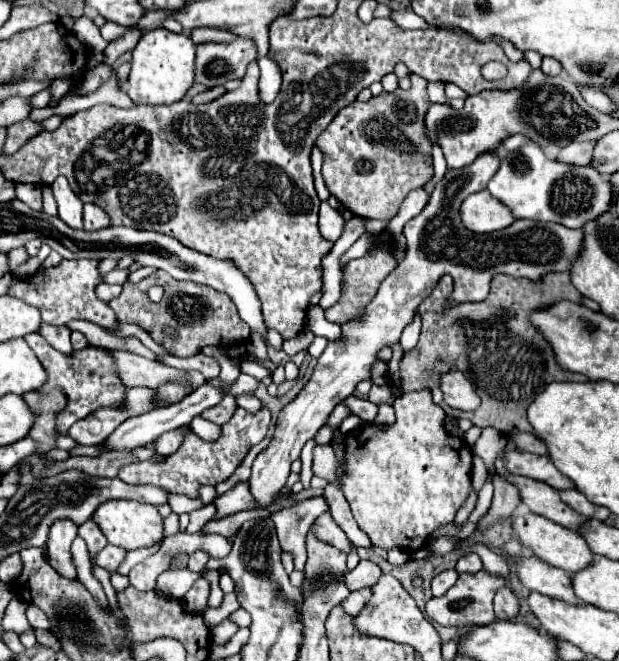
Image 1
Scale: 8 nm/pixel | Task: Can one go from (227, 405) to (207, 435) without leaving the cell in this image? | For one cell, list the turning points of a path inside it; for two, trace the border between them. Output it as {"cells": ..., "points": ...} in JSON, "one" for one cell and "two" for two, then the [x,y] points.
{"cells":"two","points":[[201,415],[205,419],[212,421],[212,423],[221,426]]}

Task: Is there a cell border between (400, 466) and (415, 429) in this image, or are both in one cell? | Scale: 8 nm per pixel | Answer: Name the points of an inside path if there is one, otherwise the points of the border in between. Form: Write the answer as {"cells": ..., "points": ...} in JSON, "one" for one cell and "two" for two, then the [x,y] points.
{"cells":"one","points":[[401,456]]}

